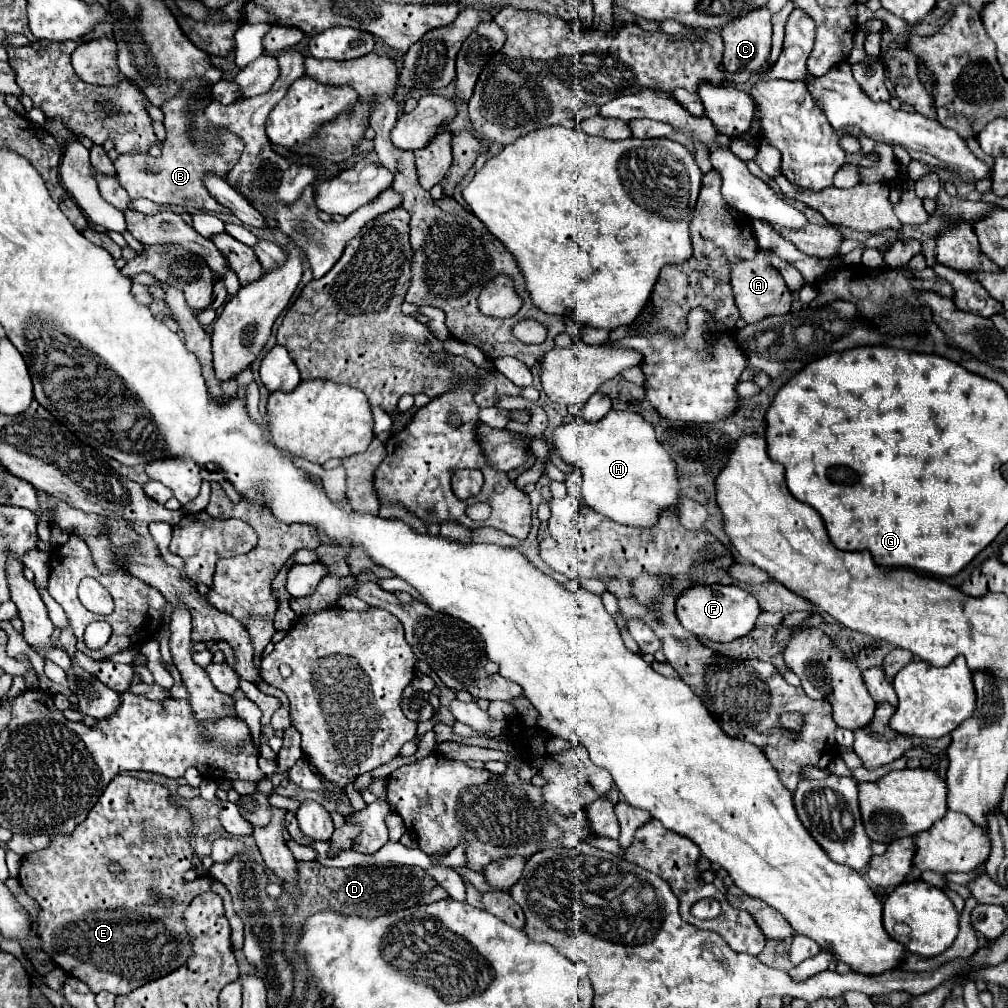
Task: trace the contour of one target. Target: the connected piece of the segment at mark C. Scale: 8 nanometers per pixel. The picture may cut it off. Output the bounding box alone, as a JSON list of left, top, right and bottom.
[722,7,772,71]

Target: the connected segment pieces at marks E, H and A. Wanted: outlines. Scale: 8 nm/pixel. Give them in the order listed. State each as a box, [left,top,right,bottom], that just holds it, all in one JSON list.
[[20,775,244,995],[550,411,682,529],[732,249,792,323]]

